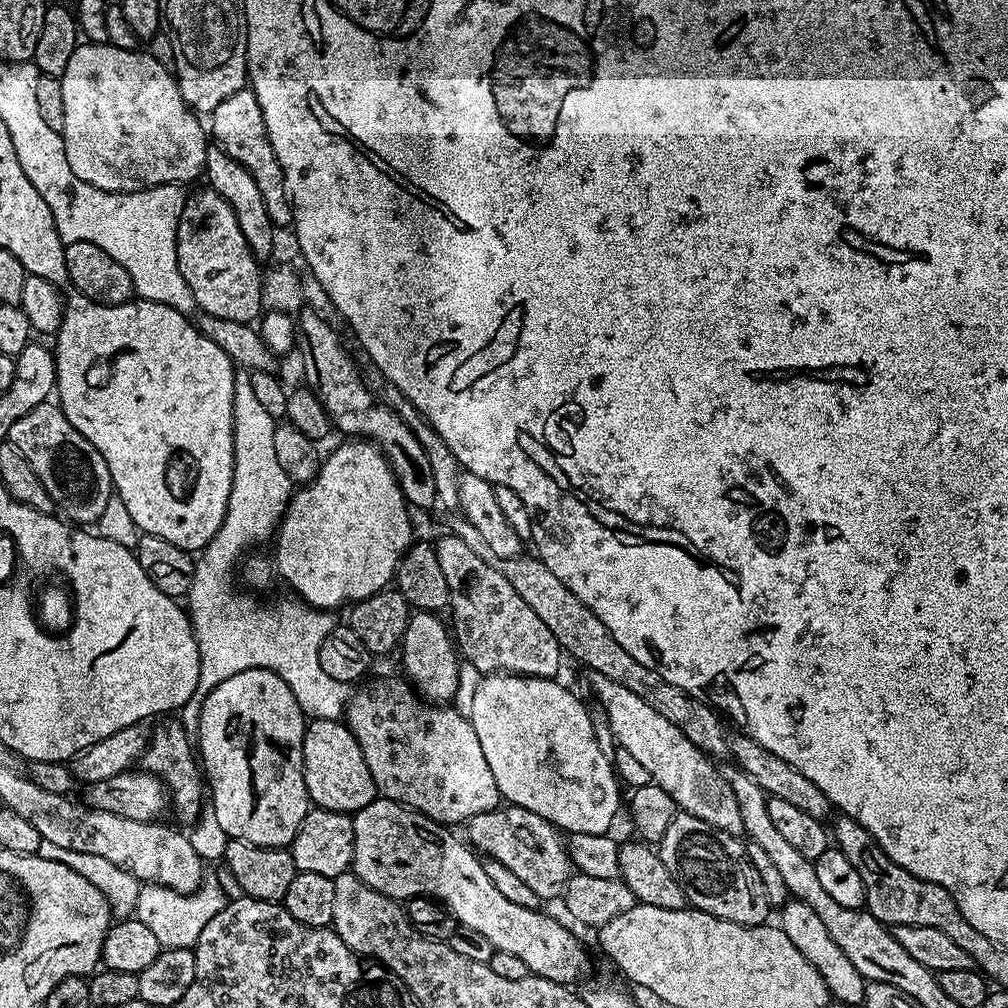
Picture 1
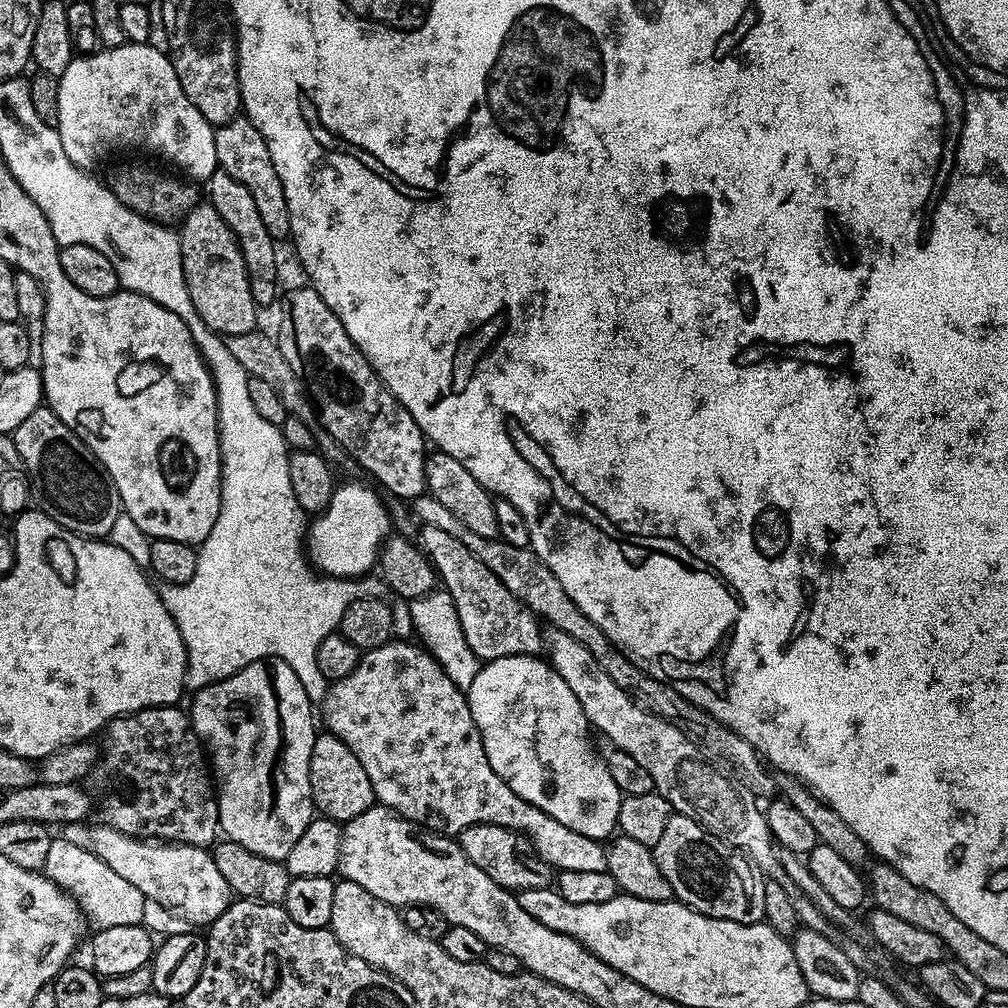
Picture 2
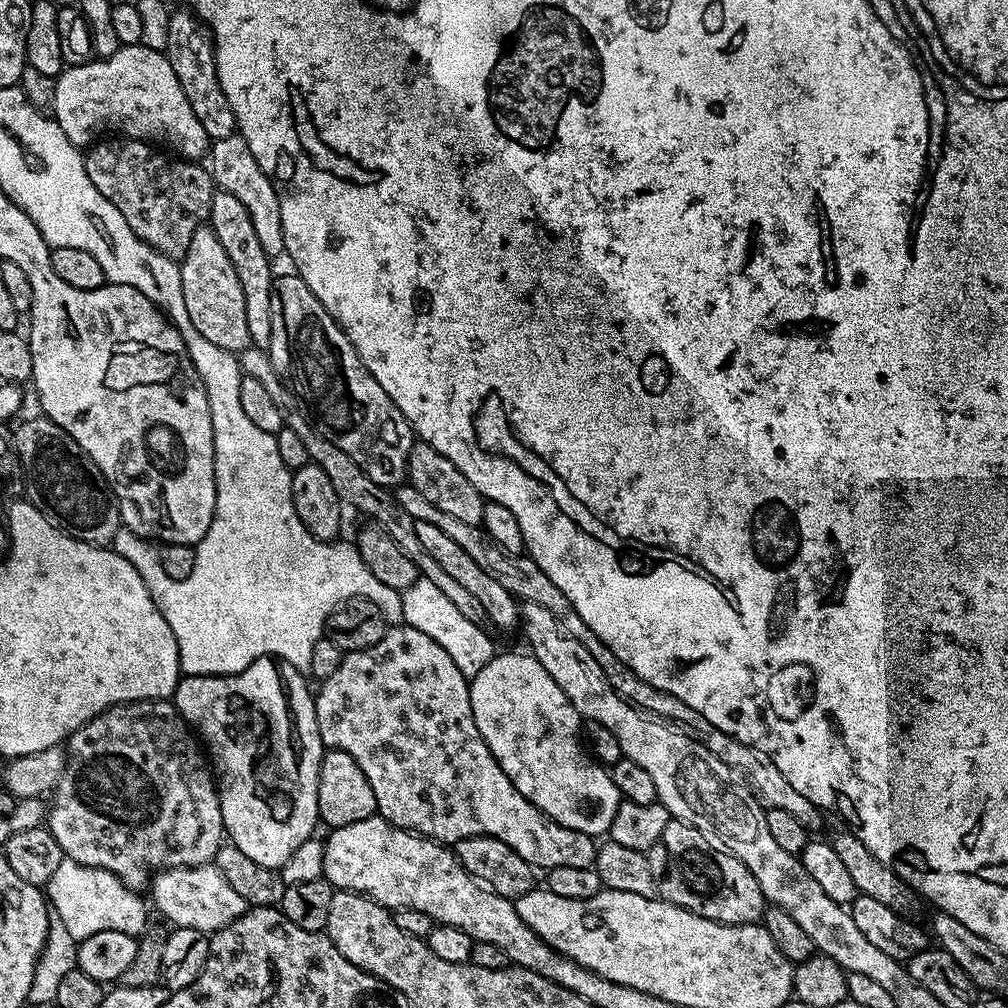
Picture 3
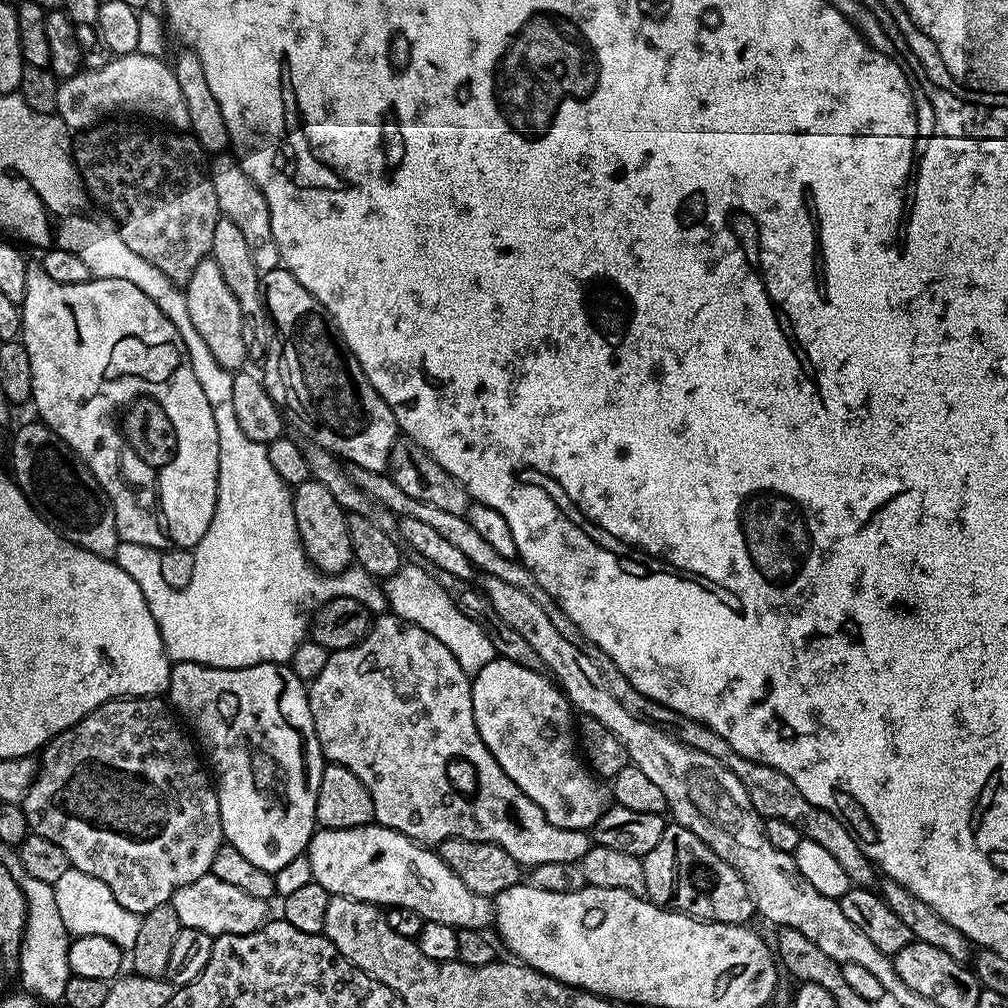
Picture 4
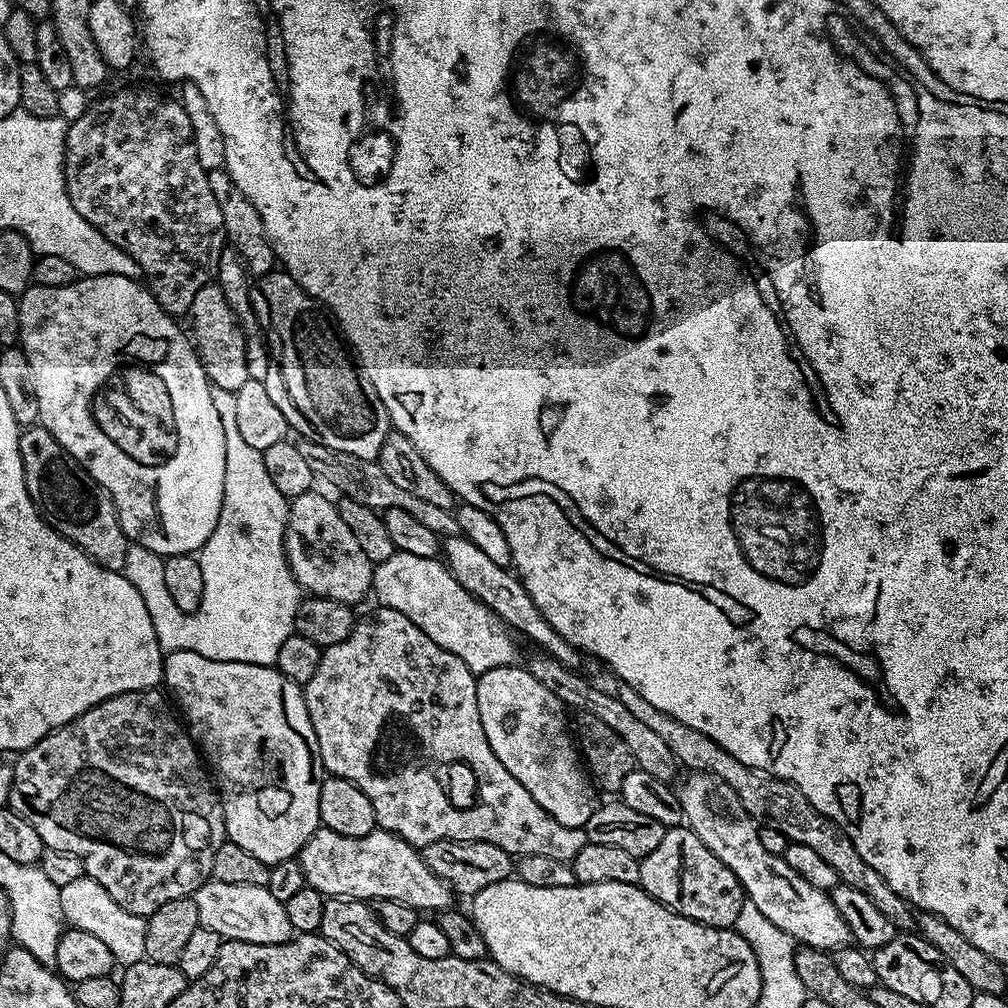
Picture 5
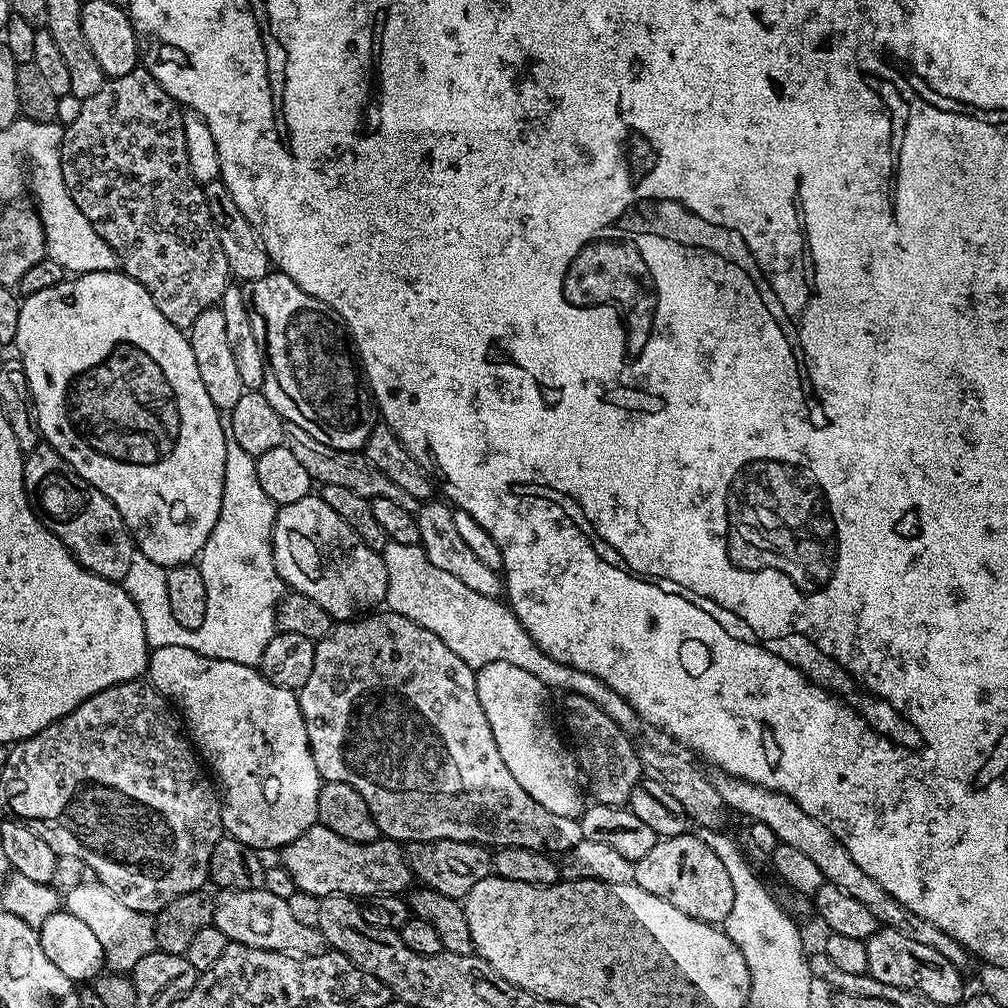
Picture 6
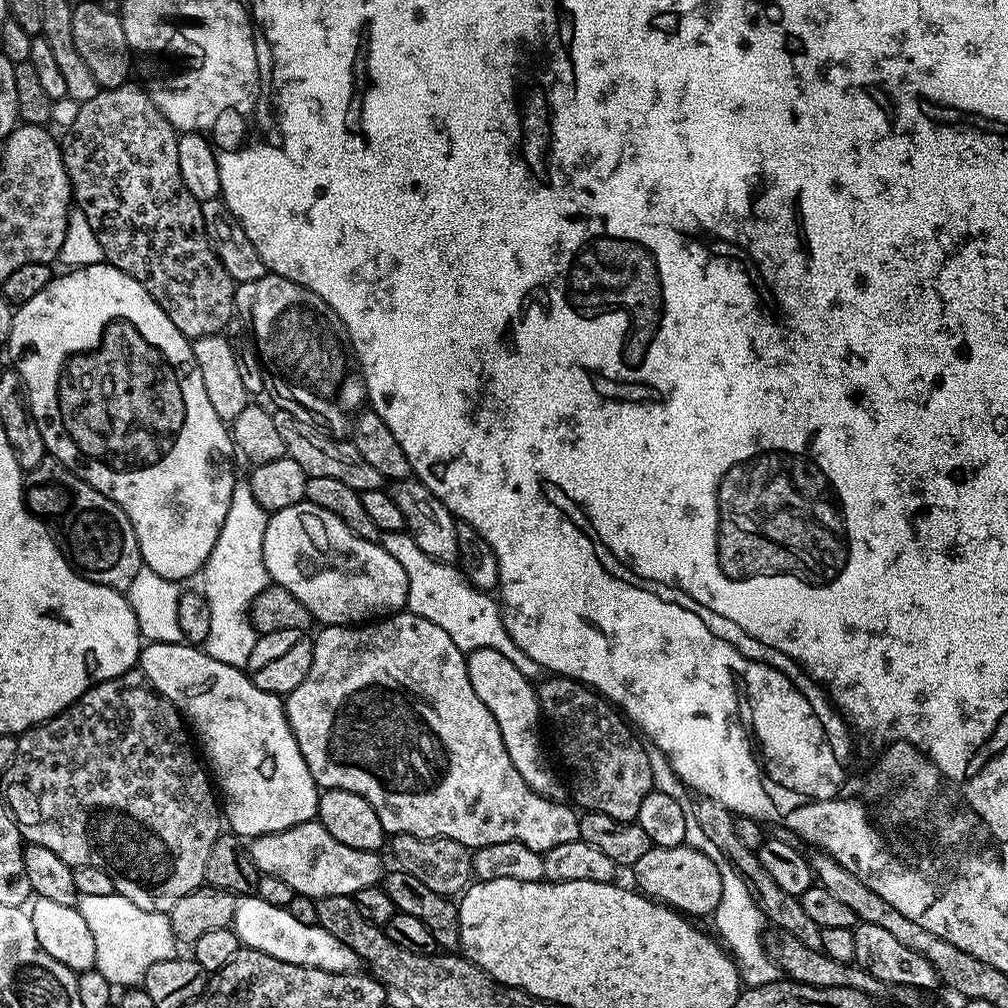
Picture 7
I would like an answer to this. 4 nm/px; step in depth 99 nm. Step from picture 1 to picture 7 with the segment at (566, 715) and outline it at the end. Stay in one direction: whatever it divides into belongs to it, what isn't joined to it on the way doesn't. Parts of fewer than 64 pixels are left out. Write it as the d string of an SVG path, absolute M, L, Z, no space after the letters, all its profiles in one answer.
M474 650L467 653L470 686L474 686L474 694L486 702L486 710L494 714L494 722L498 722L498 730L502 730L502 742L506 742L506 754L510 754L510 762L514 762L514 770L522 774L526 786L530 786L538 794L547 796L549 800L563 801L566 788L560 785L554 769L548 765L548 756L544 753L544 740L540 737L542 713L540 700L536 696L537 685L528 680L510 662L510 658L502 658L498 650Z

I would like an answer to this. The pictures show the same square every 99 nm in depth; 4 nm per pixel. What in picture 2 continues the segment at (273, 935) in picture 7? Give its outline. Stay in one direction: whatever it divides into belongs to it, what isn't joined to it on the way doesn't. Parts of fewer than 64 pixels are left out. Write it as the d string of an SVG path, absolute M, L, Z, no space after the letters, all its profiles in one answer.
M103 822L95 823L63 825L62 838L102 858L102 862L106 862L106 866L110 866L114 874L119 874L122 878L126 878L126 882L138 886L145 900L158 902L158 906L175 914L179 919L181 916L182 919L201 926L211 924L232 903L234 894L230 886L226 886L226 878L222 878L218 866L214 866L214 858L208 848L171 842L153 842L148 838L127 836L125 832L114 830Z

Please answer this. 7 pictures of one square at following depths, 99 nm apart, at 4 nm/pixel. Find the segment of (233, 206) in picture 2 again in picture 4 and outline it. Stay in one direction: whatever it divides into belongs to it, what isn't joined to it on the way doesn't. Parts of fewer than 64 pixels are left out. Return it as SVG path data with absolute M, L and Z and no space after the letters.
M221 218L218 226L214 226L210 259L218 262L218 270L222 270L222 278L226 278L226 286L230 286L234 298L238 298L238 310L242 310L242 339L246 341L249 361L267 360L268 348L272 345L272 319L268 316L268 307L264 305L264 294L260 291L262 273L254 266L254 257L250 254L246 238L242 235L242 230L234 226L234 222Z

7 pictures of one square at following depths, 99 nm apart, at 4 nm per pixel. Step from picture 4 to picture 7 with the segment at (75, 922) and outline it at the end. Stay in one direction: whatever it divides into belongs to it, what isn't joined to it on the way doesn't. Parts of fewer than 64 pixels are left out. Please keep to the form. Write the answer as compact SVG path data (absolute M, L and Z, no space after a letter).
M115 892L97 896L80 896L78 907L82 918L86 918L86 926L90 926L90 935L94 937L94 954L96 955L95 971L102 974L114 986L129 989L144 983L146 970L158 962L177 959L178 941L170 926L170 918L166 912L151 912L142 910L142 906L134 906L130 898L117 896Z

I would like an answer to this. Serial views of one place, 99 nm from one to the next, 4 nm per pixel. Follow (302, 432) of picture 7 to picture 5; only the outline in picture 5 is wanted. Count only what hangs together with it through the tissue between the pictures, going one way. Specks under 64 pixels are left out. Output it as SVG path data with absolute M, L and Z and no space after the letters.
M301 439L299 445L302 450L302 458L306 458L306 462L310 462L313 473L317 477L325 476L338 491L344 492L340 494L343 494L347 499L362 502L362 506L370 506L377 510L386 508L406 510L413 518L418 518L418 522L422 522L428 529L434 530L434 534L441 538L454 536L460 532L455 515L449 509L433 506L430 502L417 498L415 494L401 490L386 475L386 470L382 470L382 466L376 460L358 458L354 454L346 454L345 452L335 452L326 447L325 444L314 440Z

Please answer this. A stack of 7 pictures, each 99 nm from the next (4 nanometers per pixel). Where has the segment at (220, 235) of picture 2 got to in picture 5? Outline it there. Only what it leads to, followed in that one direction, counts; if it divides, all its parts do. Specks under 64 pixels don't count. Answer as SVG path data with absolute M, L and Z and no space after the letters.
M213 282L198 290L192 303L190 319L190 336L208 383L213 388L236 393L249 380L246 370L246 342L240 323L236 320L234 310L230 310L230 302L226 302L226 294L220 289L219 283Z

